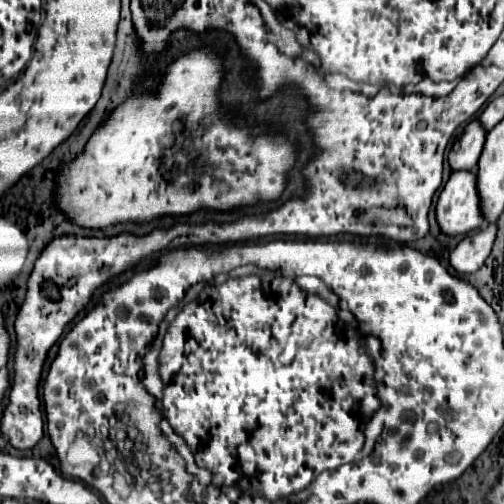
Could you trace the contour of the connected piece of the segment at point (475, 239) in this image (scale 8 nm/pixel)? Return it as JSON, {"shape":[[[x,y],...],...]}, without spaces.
{"shape":[[[486,225],[474,235],[466,235],[456,249],[450,253],[450,265],[458,275],[476,273],[492,251],[492,243],[496,239],[496,225]]]}

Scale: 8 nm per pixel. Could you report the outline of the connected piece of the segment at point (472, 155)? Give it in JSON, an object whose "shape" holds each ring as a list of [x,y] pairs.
{"shape":[[[478,119],[470,121],[464,133],[460,135],[460,139],[450,149],[448,155],[450,167],[454,171],[474,171],[484,147],[484,139],[486,139],[486,131],[482,129],[480,121]]]}

